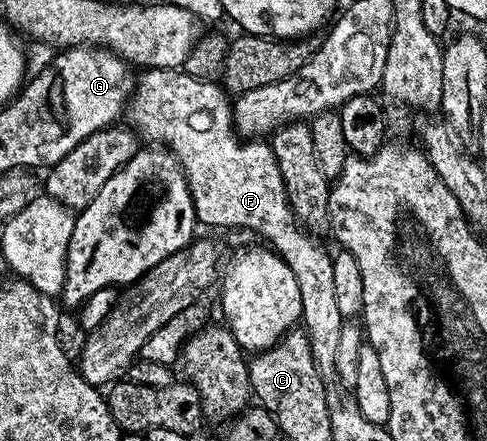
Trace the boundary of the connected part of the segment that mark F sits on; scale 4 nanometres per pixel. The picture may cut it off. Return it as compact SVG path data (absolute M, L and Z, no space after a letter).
M183 68L179 70L145 69L141 74L144 75L141 78L139 75L135 79L132 97L128 99L126 118L129 120L127 121L143 141L144 138L148 141L145 143L159 144L167 148L178 160L178 164L184 170L184 178L188 181L196 220L201 227L241 226L244 230L253 230L254 233L261 234L265 238L263 239L265 243L272 242L268 243L271 249L284 259L290 272L294 272L294 280L298 280L298 289L302 291L302 312L300 313L302 326L310 340L310 348L320 375L326 380L331 379L336 368L334 356L338 353L338 339L341 337L342 326L346 321L338 312L338 303L334 296L333 255L327 254L312 239L315 237L303 229L292 214L282 172L278 168L278 160L274 156L271 145L264 140L240 142L241 135L232 120L233 103L229 95L215 81L190 76Z

